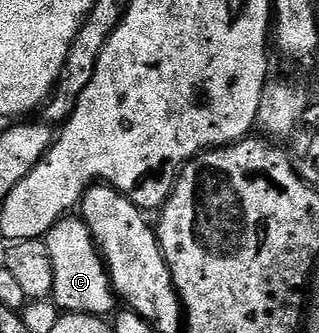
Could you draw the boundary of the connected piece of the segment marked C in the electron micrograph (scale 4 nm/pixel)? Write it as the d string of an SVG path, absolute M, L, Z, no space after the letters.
M81 217L73 218L60 219L43 237L47 251L51 253L51 263L55 269L55 285L51 298L65 313L98 317L112 316L118 310L119 299L114 292L109 271L98 247L93 242L88 225Z

